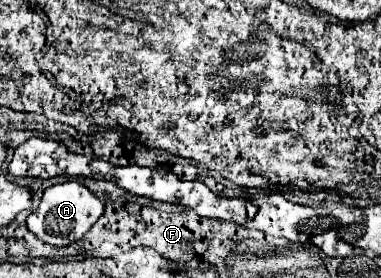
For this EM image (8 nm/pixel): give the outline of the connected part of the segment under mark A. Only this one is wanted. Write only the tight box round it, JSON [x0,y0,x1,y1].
[27,179,105,247]

